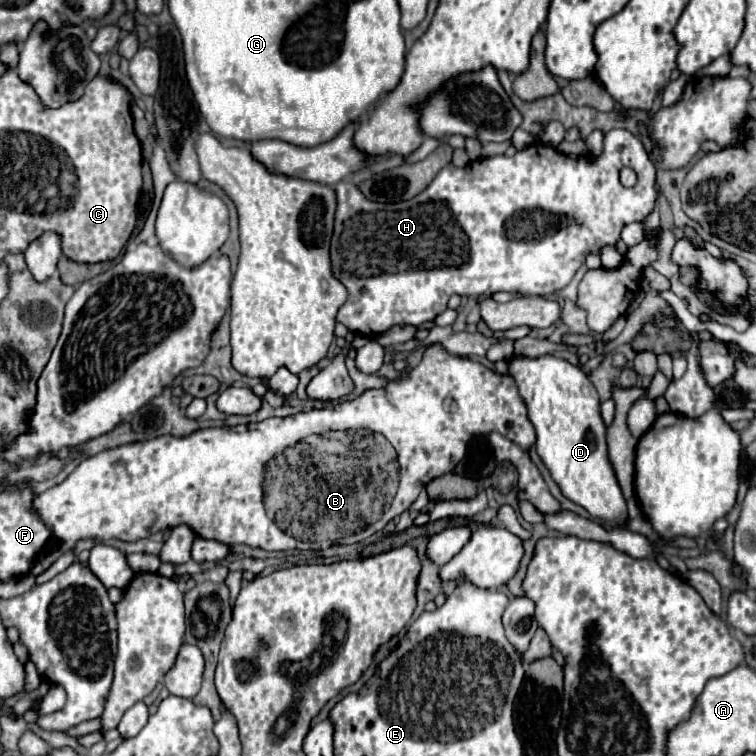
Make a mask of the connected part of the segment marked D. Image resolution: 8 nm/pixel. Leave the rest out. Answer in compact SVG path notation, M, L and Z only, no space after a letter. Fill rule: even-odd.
M541 356L535 360L515 358L509 364L509 372L519 386L519 394L529 410L529 420L535 426L537 454L561 492L583 506L591 516L607 520L609 526L623 526L627 520L627 506L607 456L605 424L599 414L595 386L577 366L555 356Z

